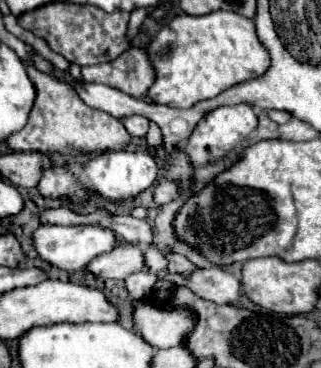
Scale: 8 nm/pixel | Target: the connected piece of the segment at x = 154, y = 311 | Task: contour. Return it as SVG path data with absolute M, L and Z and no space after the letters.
M141 301L135 309L135 331L157 349L181 345L195 325L197 317L189 309L163 309L149 301Z

